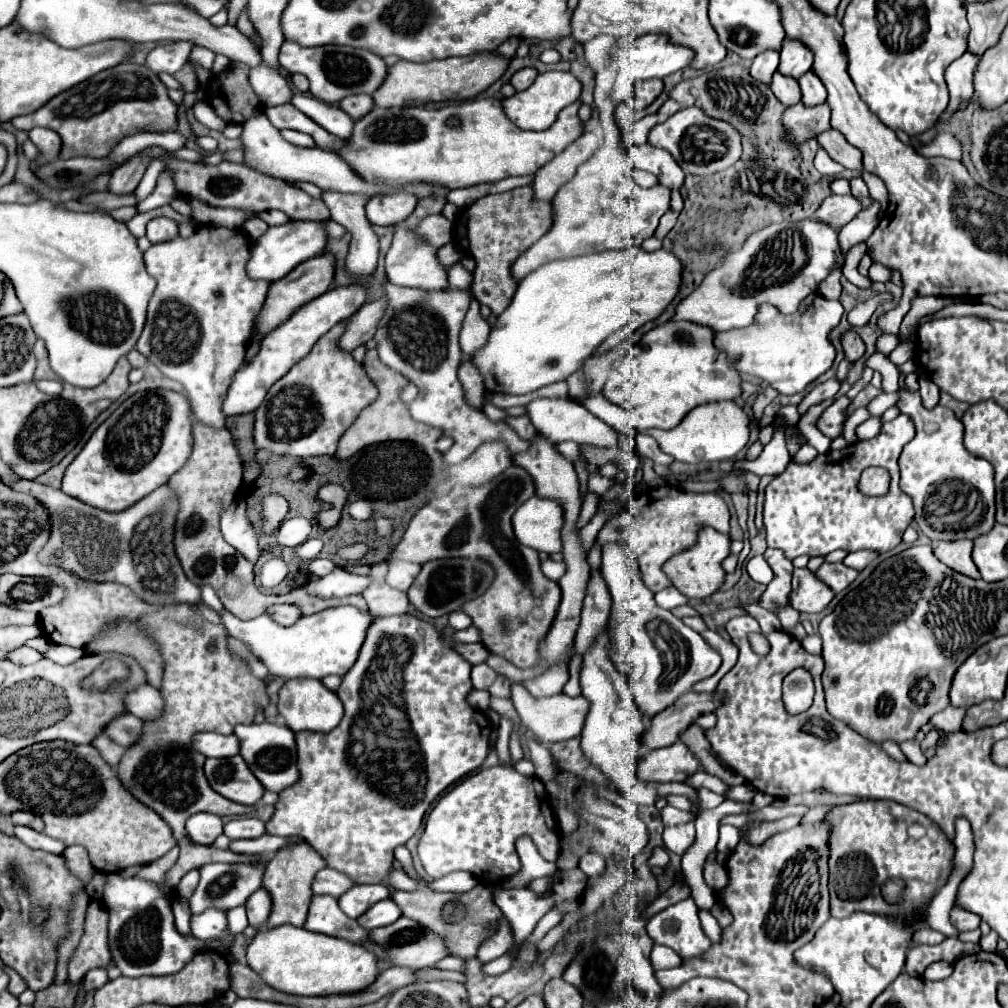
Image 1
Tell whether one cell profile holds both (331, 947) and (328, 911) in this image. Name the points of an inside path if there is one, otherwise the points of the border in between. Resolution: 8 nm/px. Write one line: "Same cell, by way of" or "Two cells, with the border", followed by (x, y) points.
Two cells, with the border (303, 927), (310, 932), (317, 932), (326, 936), (341, 938), (346, 940), (346, 942), (365, 945), (370, 952), (377, 956), (380, 970)

